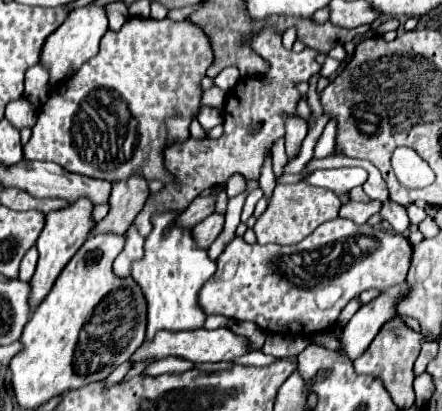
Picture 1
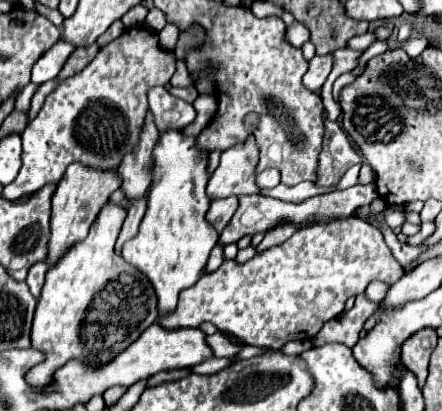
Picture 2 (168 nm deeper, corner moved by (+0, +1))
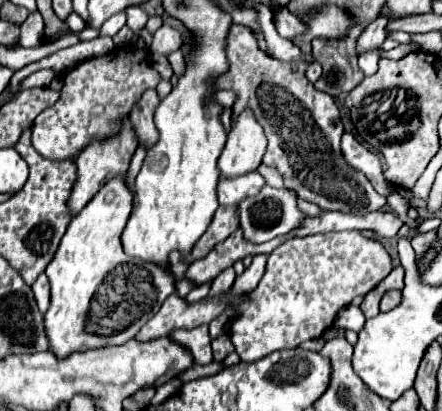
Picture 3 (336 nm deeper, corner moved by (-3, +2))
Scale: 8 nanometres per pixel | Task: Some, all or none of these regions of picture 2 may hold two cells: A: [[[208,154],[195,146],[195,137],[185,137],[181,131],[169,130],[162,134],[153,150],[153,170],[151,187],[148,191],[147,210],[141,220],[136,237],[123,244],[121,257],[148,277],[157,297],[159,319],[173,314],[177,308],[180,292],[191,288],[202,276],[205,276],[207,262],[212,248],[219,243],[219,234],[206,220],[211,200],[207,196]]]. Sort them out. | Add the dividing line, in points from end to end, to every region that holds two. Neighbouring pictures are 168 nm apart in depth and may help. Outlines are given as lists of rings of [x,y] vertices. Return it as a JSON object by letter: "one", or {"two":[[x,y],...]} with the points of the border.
{"A":"one"}

